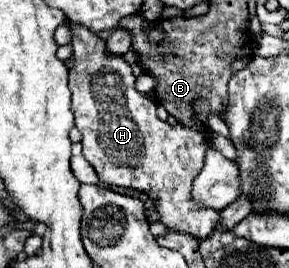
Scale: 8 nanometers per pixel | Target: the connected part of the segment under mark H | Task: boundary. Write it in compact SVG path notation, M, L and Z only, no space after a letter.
M70 25L72 31L72 47L74 47L74 65L70 67L70 91L72 91L72 113L76 117L76 127L82 131L84 139L84 157L96 169L98 177L106 185L136 189L146 193L156 203L158 221L166 225L170 231L188 233L196 239L208 237L220 221L220 211L212 207L202 207L192 201L192 181L200 173L204 165L206 139L198 129L186 129L184 125L170 127L166 121L156 117L156 103L148 95L140 95L134 87L136 77L132 75L132 67L122 57L106 57L106 45L96 35L90 33L82 25Z

